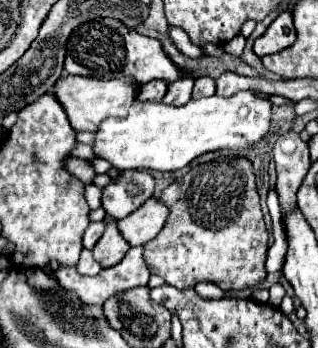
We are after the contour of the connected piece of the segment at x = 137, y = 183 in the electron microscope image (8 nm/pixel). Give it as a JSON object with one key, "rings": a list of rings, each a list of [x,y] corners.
{"rings":[[[121,171],[107,187],[103,187],[103,209],[109,217],[121,219],[139,209],[155,189],[155,179],[149,171]]]}

